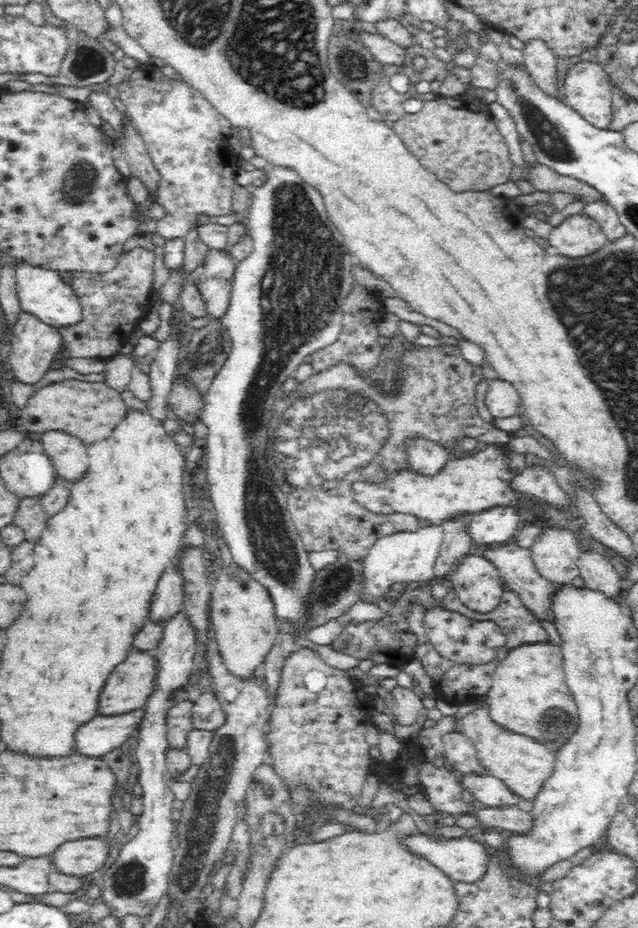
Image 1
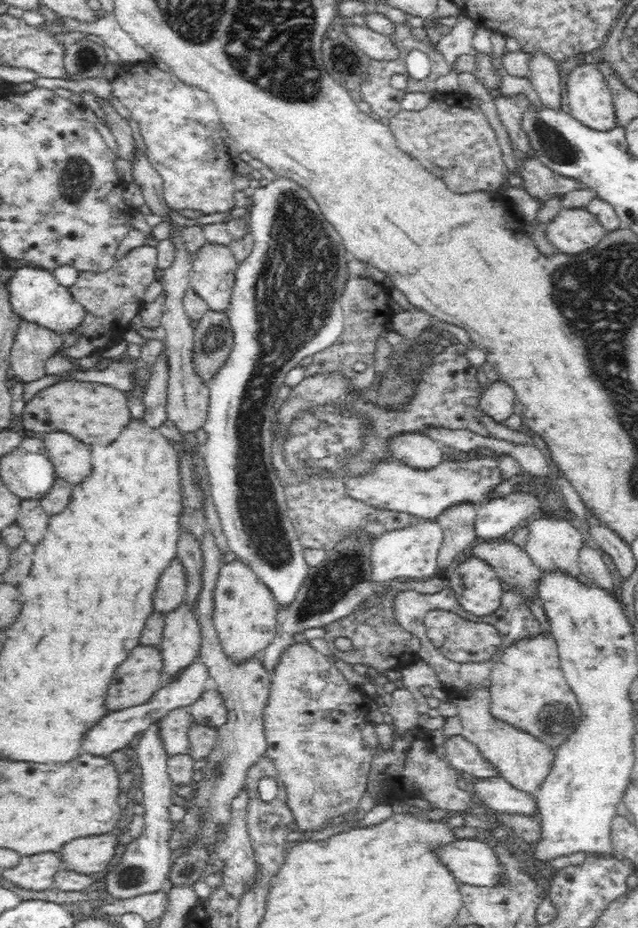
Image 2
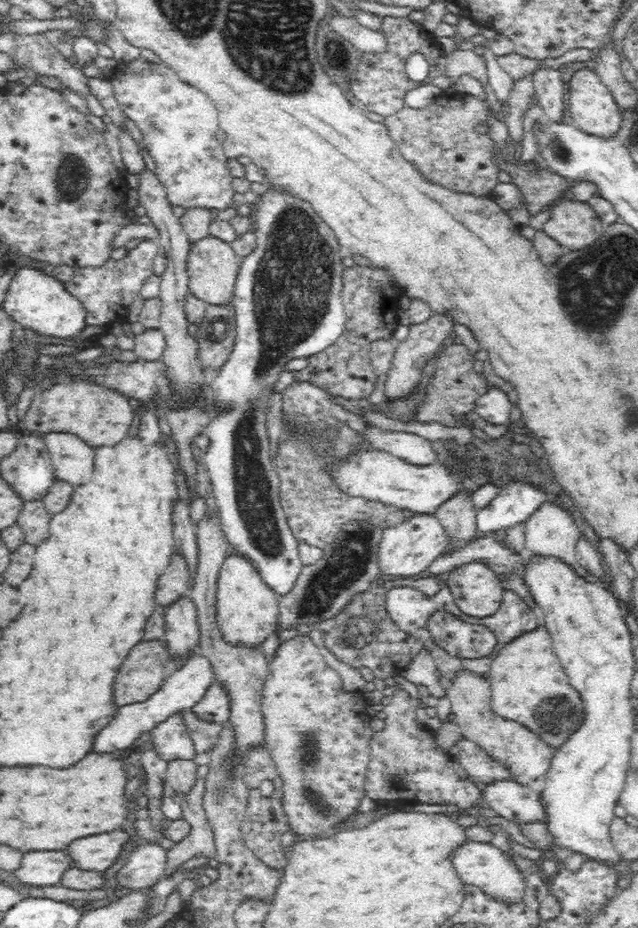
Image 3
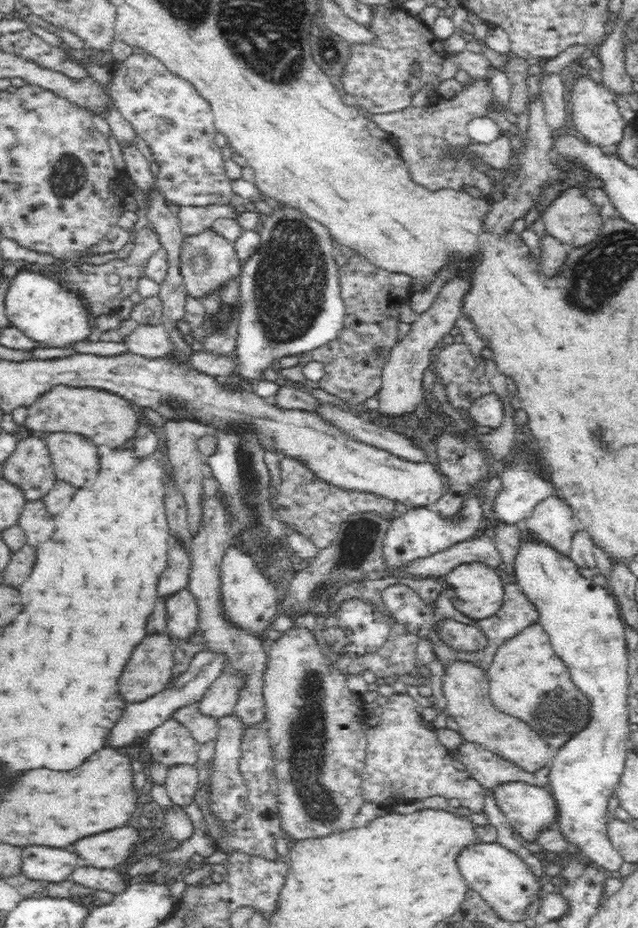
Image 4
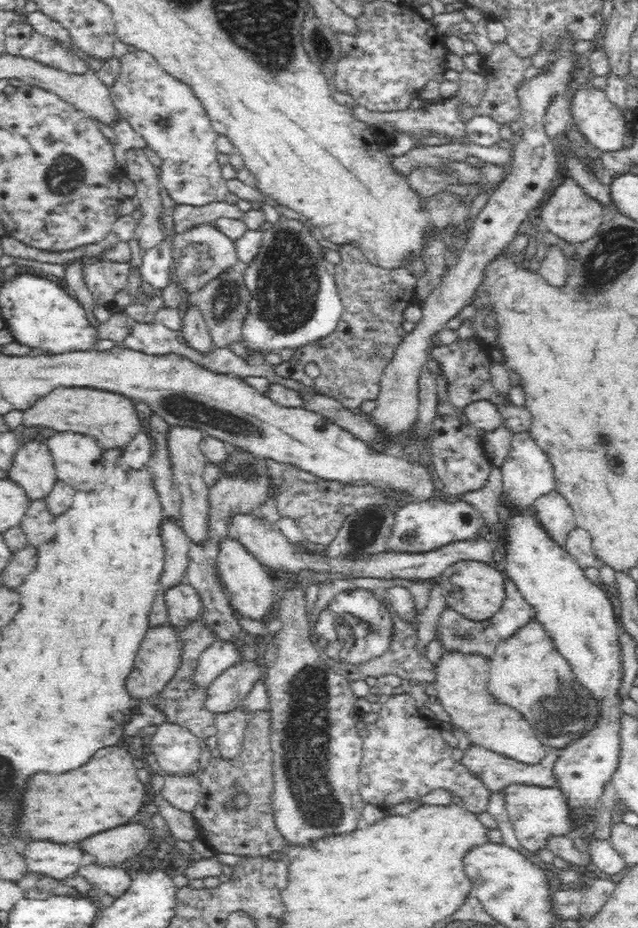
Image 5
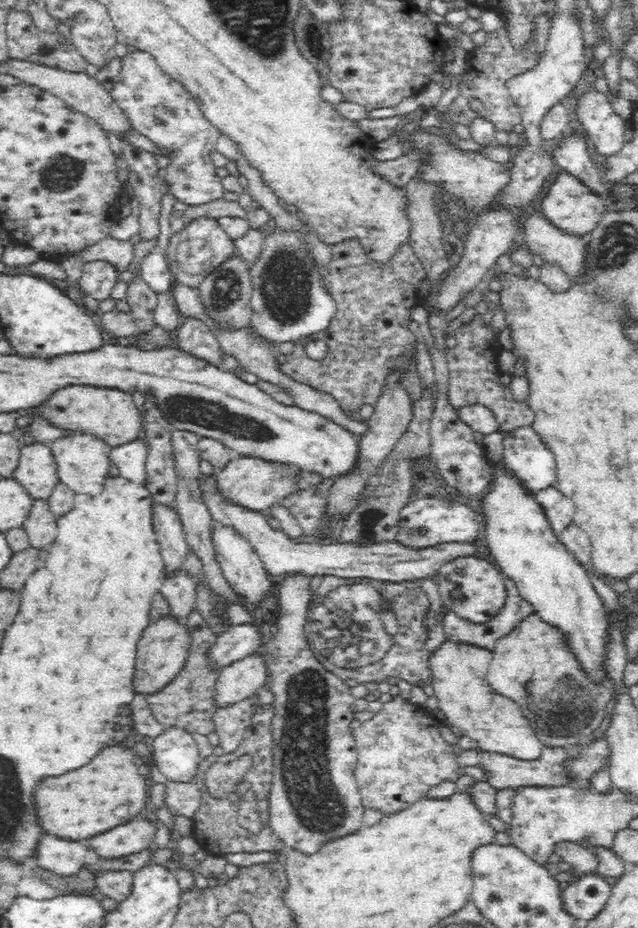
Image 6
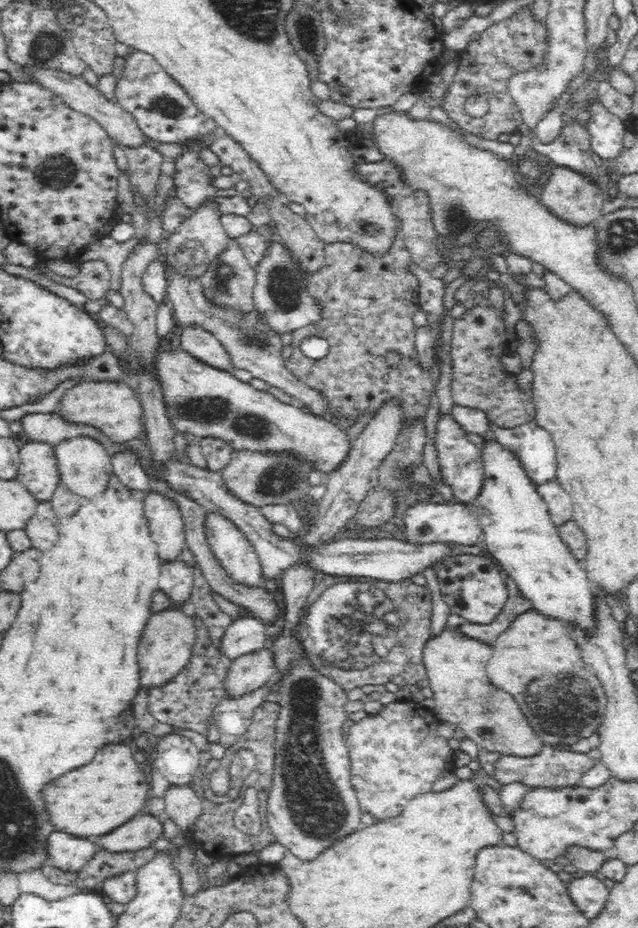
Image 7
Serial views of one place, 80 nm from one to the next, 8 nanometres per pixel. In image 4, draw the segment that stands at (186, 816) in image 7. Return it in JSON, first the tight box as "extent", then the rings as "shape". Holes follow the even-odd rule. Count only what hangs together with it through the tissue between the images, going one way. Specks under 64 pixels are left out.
{"extent":[164,764,198,806],"shape":[[[175,764],[167,767],[164,788],[176,806],[192,802],[197,794],[198,770],[197,764]]]}

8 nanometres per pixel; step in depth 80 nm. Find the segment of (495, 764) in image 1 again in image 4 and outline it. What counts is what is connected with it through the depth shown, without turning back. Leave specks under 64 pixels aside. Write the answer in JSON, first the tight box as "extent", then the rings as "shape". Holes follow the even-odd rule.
{"extent":[442,662,553,775],"shape":[[[454,662],[444,672],[442,690],[448,712],[458,723],[466,741],[486,747],[492,754],[510,761],[528,775],[534,775],[534,772],[550,766],[553,750],[541,739],[539,733],[530,728],[529,724],[494,708],[488,693],[486,670],[468,662]]]}

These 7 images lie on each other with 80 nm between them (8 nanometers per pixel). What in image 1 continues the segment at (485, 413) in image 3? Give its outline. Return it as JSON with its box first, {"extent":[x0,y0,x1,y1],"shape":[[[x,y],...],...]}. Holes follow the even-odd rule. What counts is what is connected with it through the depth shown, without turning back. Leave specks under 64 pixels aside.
{"extent":[485,379,520,418],"shape":[[[494,379],[490,382],[485,404],[494,418],[512,418],[520,408],[520,393],[511,382]]]}

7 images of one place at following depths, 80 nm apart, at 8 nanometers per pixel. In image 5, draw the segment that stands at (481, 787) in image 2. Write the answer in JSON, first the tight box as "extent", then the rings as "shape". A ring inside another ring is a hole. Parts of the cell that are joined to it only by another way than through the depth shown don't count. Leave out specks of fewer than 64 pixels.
{"extent":[500,784,573,858],"shape":[[[510,784],[500,792],[503,793],[503,806],[515,826],[518,840],[526,847],[530,857],[536,858],[536,852],[546,848],[547,838],[550,835],[568,835],[571,831],[573,826],[569,818],[569,808],[558,788]]]}

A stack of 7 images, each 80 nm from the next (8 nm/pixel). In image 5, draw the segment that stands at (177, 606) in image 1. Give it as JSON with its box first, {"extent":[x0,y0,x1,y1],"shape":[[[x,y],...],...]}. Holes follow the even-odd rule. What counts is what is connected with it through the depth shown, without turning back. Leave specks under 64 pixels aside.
{"extent":[159,518,189,591],"shape":[[[165,518],[165,522],[163,523],[162,542],[165,548],[165,568],[160,577],[159,584],[161,585],[161,590],[166,591],[187,580],[185,573],[189,568],[189,538],[178,525],[174,525],[172,521],[168,521],[168,519]]]}

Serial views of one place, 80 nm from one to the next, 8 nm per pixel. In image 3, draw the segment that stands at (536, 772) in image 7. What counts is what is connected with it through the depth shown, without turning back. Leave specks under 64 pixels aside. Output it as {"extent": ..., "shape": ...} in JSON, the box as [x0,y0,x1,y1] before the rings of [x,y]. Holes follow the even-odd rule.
{"extent":[446,740,511,785],"shape":[[[458,740],[446,753],[456,766],[460,766],[466,774],[479,785],[511,780],[509,772],[498,761],[490,758],[475,742]]]}

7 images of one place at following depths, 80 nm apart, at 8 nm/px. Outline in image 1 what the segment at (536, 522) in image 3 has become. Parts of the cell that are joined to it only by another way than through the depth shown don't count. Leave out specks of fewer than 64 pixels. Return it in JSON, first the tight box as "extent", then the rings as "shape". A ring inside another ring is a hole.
{"extent":[530,527,580,584],"shape":[[[551,527],[544,530],[545,534],[530,547],[534,567],[544,580],[552,584],[571,584],[580,576],[578,539],[571,530]]]}

